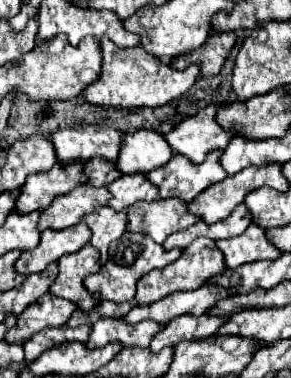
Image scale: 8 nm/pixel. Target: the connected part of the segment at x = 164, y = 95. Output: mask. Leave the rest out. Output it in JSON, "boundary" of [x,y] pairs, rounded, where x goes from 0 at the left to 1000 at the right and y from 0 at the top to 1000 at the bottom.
{"boundary":[[[351,95],[357,169],[351,196],[289,238],[289,259],[330,280],[405,280],[405,286],[481,286],[481,280],[564,280],[598,259],[639,249],[687,201],[680,169],[646,175],[639,185],[598,185],[584,169],[564,169],[550,153],[509,143],[488,122],[405,127],[371,95]]]}

